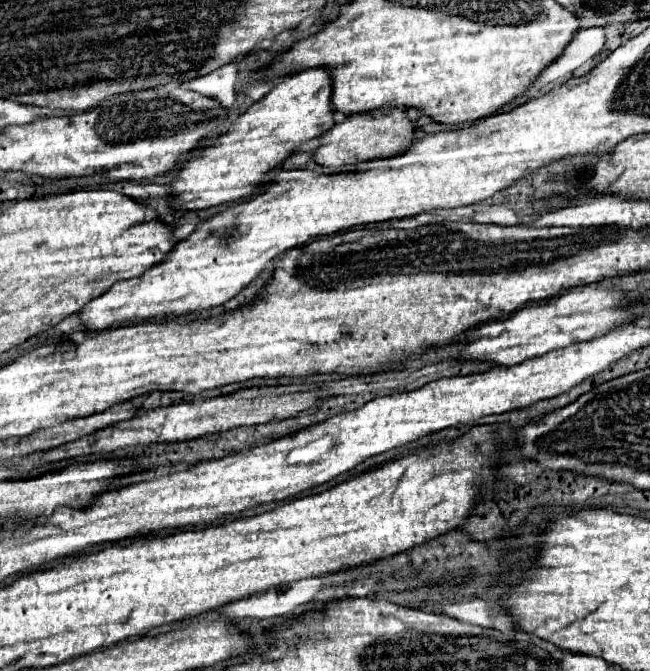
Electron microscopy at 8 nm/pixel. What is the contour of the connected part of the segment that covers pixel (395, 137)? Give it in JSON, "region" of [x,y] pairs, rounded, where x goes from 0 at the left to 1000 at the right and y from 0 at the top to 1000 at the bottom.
{"region":[[[585,161],[554,170],[538,170],[529,182],[514,185],[492,203],[492,218],[483,224],[483,238],[492,247],[548,247],[554,241],[600,235],[618,230],[637,212],[640,191],[628,179],[628,170],[615,161]]]}

